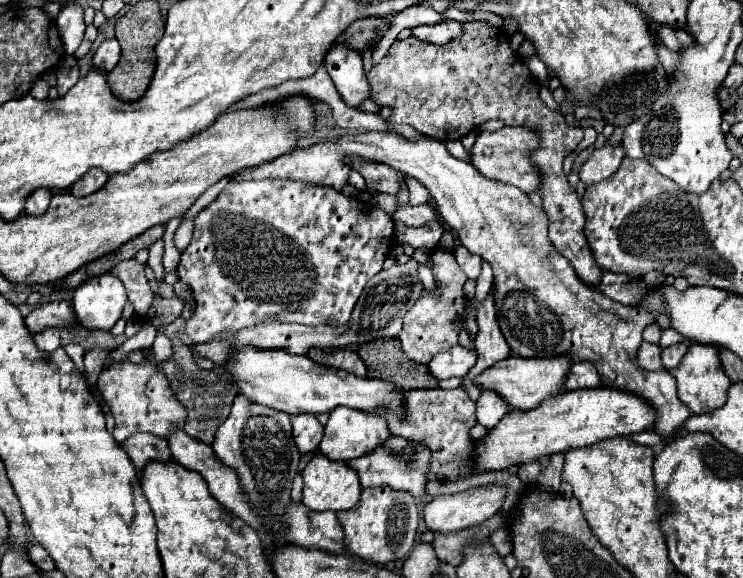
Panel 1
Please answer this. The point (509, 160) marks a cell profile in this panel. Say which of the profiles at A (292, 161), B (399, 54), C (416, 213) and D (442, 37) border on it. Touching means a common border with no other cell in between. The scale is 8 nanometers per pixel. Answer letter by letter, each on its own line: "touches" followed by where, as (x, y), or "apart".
A: touches (497, 179)
B: touches (532, 150)
C: apart
D: apart

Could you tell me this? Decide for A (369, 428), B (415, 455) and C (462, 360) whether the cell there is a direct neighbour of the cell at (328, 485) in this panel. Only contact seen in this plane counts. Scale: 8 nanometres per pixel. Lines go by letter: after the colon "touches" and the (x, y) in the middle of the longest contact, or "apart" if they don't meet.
A: touches (330, 458)
B: touches (356, 473)
C: apart

